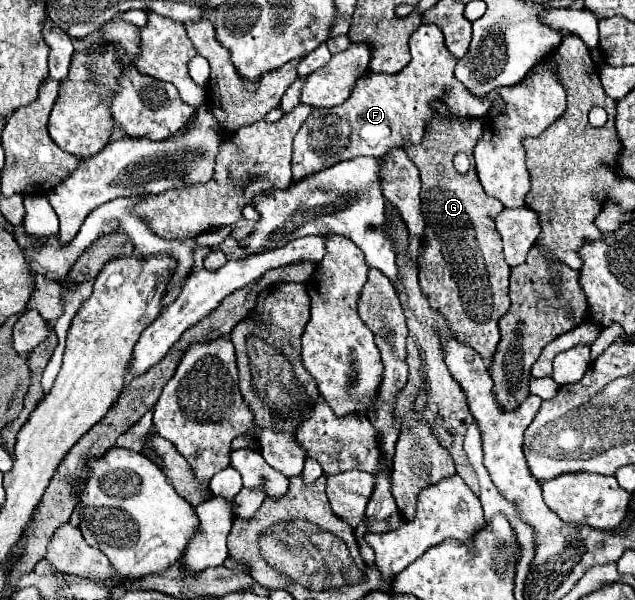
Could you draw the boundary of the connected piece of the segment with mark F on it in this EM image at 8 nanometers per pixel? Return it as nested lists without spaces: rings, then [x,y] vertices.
[[[421,24],[411,40],[411,62],[407,68],[403,68],[399,74],[385,76],[385,74],[369,74],[363,76],[357,82],[357,88],[353,88],[349,100],[345,100],[341,106],[333,108],[315,108],[309,120],[301,126],[301,130],[295,136],[293,142],[293,180],[303,180],[315,172],[321,172],[337,162],[357,158],[357,156],[373,156],[373,158],[383,158],[389,154],[391,148],[403,148],[405,144],[421,144],[427,124],[437,116],[433,102],[439,100],[447,106],[447,116],[457,116],[457,118],[483,118],[489,112],[489,102],[485,96],[475,96],[471,90],[467,90],[453,74],[457,66],[457,58],[447,50],[445,46],[445,36],[435,24]]]

